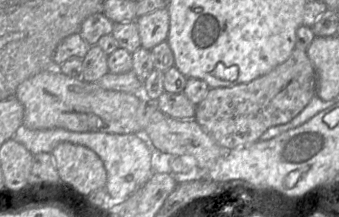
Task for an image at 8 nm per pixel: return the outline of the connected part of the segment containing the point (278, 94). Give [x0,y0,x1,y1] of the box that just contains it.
[194,48,317,150]

